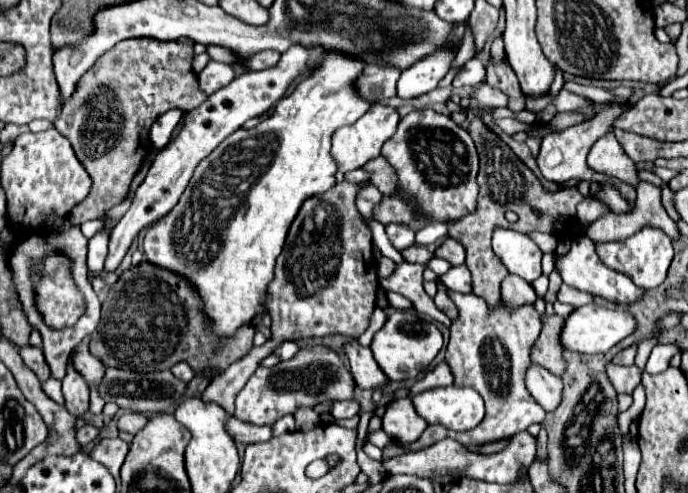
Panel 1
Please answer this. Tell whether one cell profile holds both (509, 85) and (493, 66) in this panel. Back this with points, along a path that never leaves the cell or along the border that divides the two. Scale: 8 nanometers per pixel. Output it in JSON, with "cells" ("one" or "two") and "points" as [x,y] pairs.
{"cells":"one","points":[[504,74]]}

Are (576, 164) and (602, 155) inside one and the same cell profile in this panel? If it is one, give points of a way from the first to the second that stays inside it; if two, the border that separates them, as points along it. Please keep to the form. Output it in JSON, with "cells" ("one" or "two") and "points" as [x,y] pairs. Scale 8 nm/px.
{"cells":"two","points":[[592,169],[597,172],[607,173],[608,175],[614,176],[620,179],[622,182],[626,182],[627,184],[630,184],[631,186],[637,188]]}

